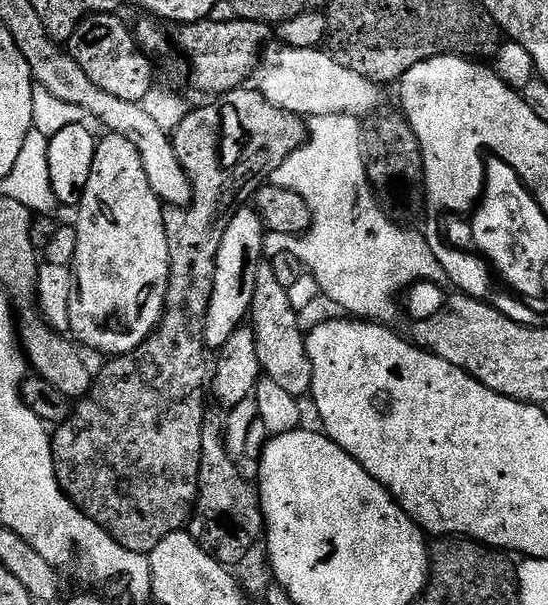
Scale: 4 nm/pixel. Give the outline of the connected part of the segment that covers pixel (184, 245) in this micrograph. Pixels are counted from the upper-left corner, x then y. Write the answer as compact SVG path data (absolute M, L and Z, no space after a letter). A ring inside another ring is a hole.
M242 85L236 87L234 91L229 91L226 95L220 96L219 101L209 101L206 107L194 106L189 115L183 117L183 121L179 121L179 125L171 133L171 138L175 149L175 157L179 157L179 165L183 165L193 190L193 201L190 206L184 209L165 211L165 232L167 233L167 249L169 250L169 287L173 291L173 295L167 295L165 298L165 314L161 316L161 321L155 330L145 338L143 345L139 345L126 355L110 358L106 362L109 364L101 372L99 370L96 372L95 382L89 394L76 400L69 420L60 424L52 432L55 473L63 493L84 515L91 517L91 521L98 523L114 541L123 545L126 552L132 553L134 556L148 556L165 537L182 530L186 526L184 523L188 519L192 520L194 518L197 505L197 486L199 485L199 461L203 449L203 425L207 414L205 395L207 399L207 380L211 375L210 360L209 363L205 360L205 354L207 354L205 318L207 317L207 309L211 305L211 289L215 285L215 261L219 253L219 241L223 241L223 233L229 224L229 216L233 214L235 204L238 202L238 200L236 201L237 191L241 191L245 187L244 179L261 179L264 175L265 178L272 176L273 172L279 169L279 165L283 165L283 161L287 161L287 157L291 157L291 153L298 151L307 142L307 123L300 115L287 112L285 109L271 104L263 93L252 86ZM237 143L241 143L241 163L237 163Z

